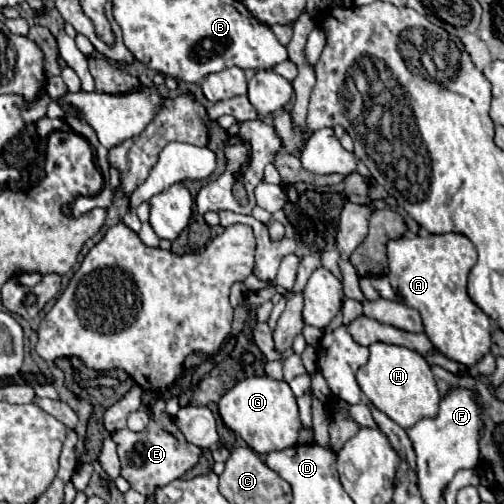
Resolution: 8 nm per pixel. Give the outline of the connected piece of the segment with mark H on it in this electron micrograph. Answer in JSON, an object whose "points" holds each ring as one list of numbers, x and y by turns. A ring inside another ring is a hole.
{"points":[[373,343,369,353,369,363,357,371,356,380,361,391,379,411,383,411,403,429,409,429,423,417,435,415,439,411,439,389,423,355,407,347,385,343]]}

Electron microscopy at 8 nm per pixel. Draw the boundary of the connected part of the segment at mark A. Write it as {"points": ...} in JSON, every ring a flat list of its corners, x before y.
{"points":[[447,233,447,235,429,235,429,237,415,237,415,239,397,239,389,241,387,245,387,257,389,257,389,281,399,297,407,307,413,307,421,313,425,335,433,343,433,347,449,357,455,363,461,363,465,367,473,367,483,359,483,355,491,349,491,321,489,317,469,299,467,295,467,275,471,267,477,261,477,251,473,243,459,233]]}

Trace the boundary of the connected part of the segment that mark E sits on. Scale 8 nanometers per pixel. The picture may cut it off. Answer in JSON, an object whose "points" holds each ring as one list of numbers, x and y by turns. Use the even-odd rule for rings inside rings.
{"points":[[165,399,155,401,149,413,149,425,141,433,121,429,113,433,113,441,117,443,117,453,121,461,121,477,125,477,135,491,147,497,153,495,155,489,165,487,173,479,183,477,185,471,195,467,201,455,201,449,187,443,187,439,181,435,179,427,175,425,175,419,165,411]]}

